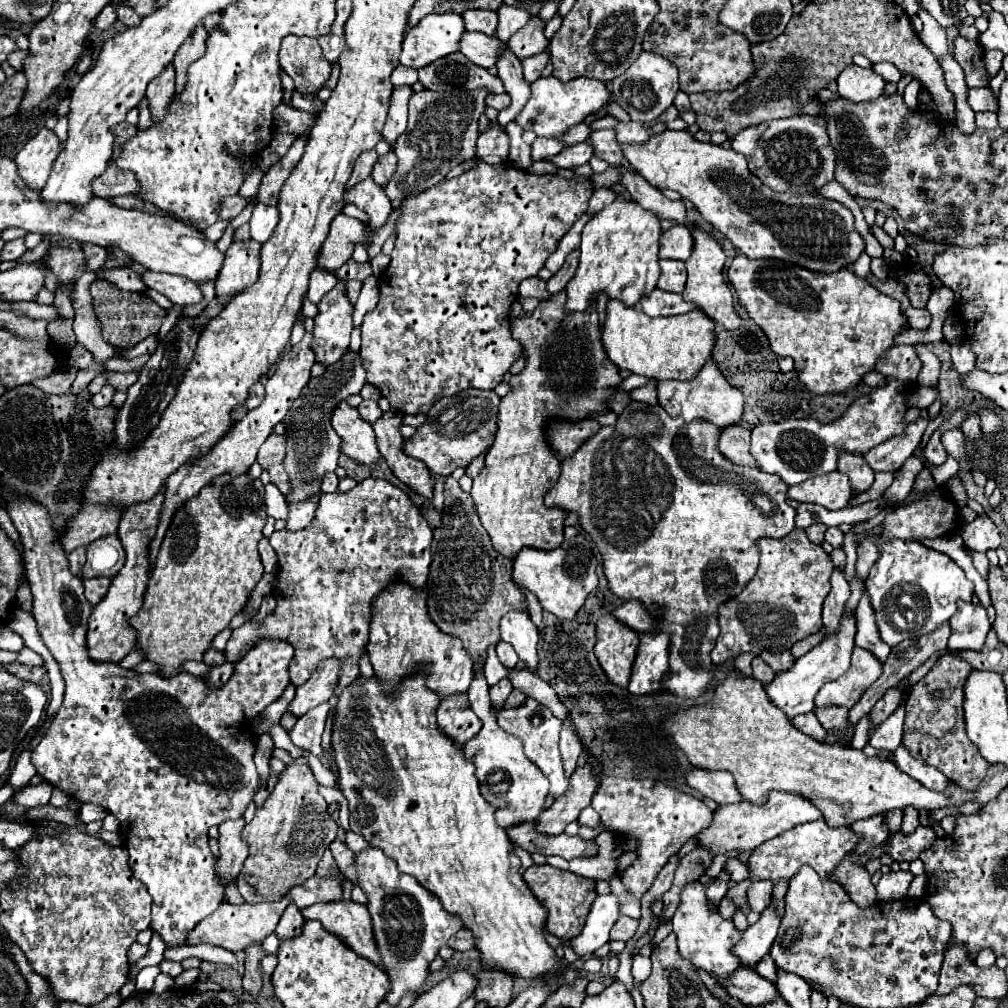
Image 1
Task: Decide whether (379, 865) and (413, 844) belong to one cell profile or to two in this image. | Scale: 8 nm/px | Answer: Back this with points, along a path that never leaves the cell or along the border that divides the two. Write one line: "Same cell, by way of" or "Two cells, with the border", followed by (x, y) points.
Two cells, with the border (369, 846), (383, 851), (389, 859), (395, 861), (397, 869), (401, 873), (415, 878), (420, 886), (423, 886), (434, 896)

